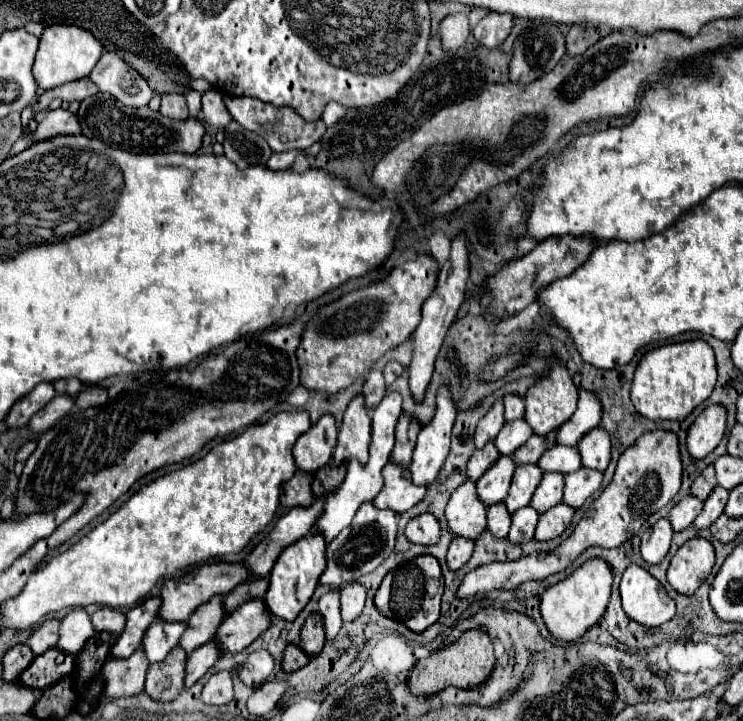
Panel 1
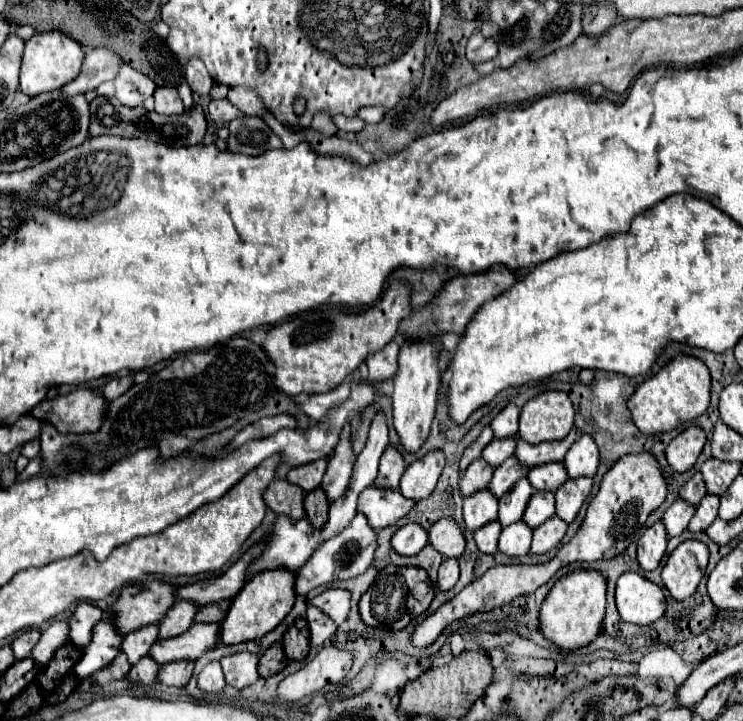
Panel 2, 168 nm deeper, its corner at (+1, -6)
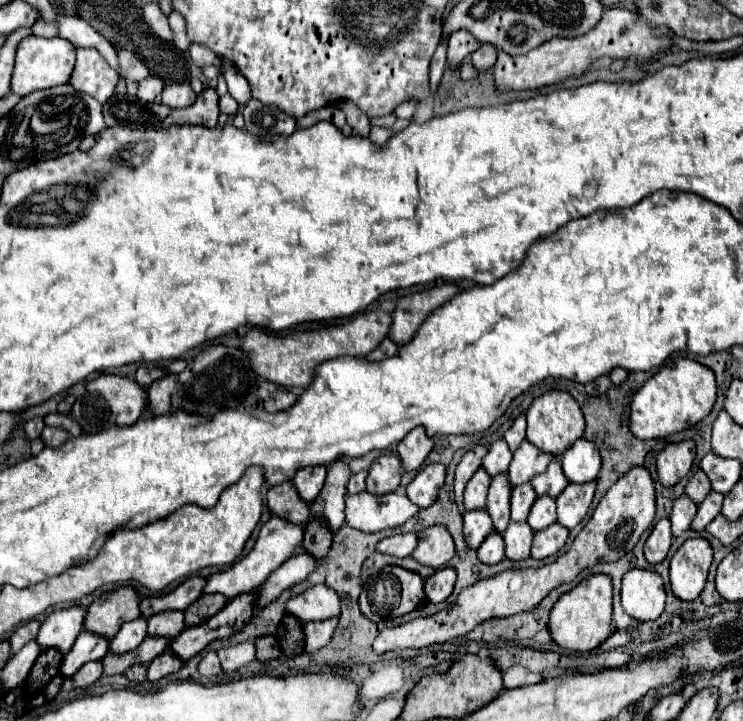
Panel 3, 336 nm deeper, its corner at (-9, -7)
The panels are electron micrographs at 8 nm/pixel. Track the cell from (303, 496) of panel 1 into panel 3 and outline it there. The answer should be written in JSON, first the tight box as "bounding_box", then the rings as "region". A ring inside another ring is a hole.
{"bounding_box":[266,482,310,524],"region":[[[292,482],[270,486],[266,504],[272,514],[292,524],[306,524],[310,518],[310,506],[304,500],[300,500]]]}

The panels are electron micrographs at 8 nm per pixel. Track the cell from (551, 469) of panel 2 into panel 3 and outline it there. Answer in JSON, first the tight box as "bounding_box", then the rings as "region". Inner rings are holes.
{"bounding_box":[532,460,568,498],"region":[[[552,460],[548,464],[546,472],[532,478],[532,486],[534,486],[536,496],[552,496],[552,498],[556,498],[568,486],[568,480],[566,480],[566,476],[562,472],[560,462]]]}

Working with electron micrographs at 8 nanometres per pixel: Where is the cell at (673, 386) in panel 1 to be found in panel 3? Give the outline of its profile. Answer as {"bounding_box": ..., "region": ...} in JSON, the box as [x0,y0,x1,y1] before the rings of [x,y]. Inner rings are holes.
{"bounding_box":[630,358,716,440],"region":[[[676,358],[650,376],[630,404],[630,432],[640,440],[660,440],[682,432],[710,414],[716,400],[714,372],[696,360]]]}

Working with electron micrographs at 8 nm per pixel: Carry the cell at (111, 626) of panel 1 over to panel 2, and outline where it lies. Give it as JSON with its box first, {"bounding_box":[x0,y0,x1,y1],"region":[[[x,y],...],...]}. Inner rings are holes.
{"bounding_box":[68,603,104,647],"region":[[[78,603],[74,615],[68,619],[70,623],[70,641],[76,647],[86,647],[92,641],[92,627],[100,623],[104,611],[92,603]]]}

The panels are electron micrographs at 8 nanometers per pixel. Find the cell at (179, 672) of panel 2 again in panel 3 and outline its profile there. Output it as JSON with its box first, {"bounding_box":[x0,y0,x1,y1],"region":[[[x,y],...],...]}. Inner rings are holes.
{"bounding_box":[146,652,182,682],"region":[[[162,652],[162,656],[154,658],[148,666],[146,666],[146,674],[148,674],[148,680],[150,682],[156,682],[172,672],[176,672],[178,668],[182,666],[182,660],[178,656],[174,656],[172,652]]]}

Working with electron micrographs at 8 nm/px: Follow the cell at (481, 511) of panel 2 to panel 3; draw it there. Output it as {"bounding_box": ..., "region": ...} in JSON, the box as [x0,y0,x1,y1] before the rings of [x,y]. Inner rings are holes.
{"bounding_box":[462,510,492,550],"region":[[[466,510],[462,526],[462,538],[472,550],[476,550],[492,532],[492,520],[486,510]]]}

